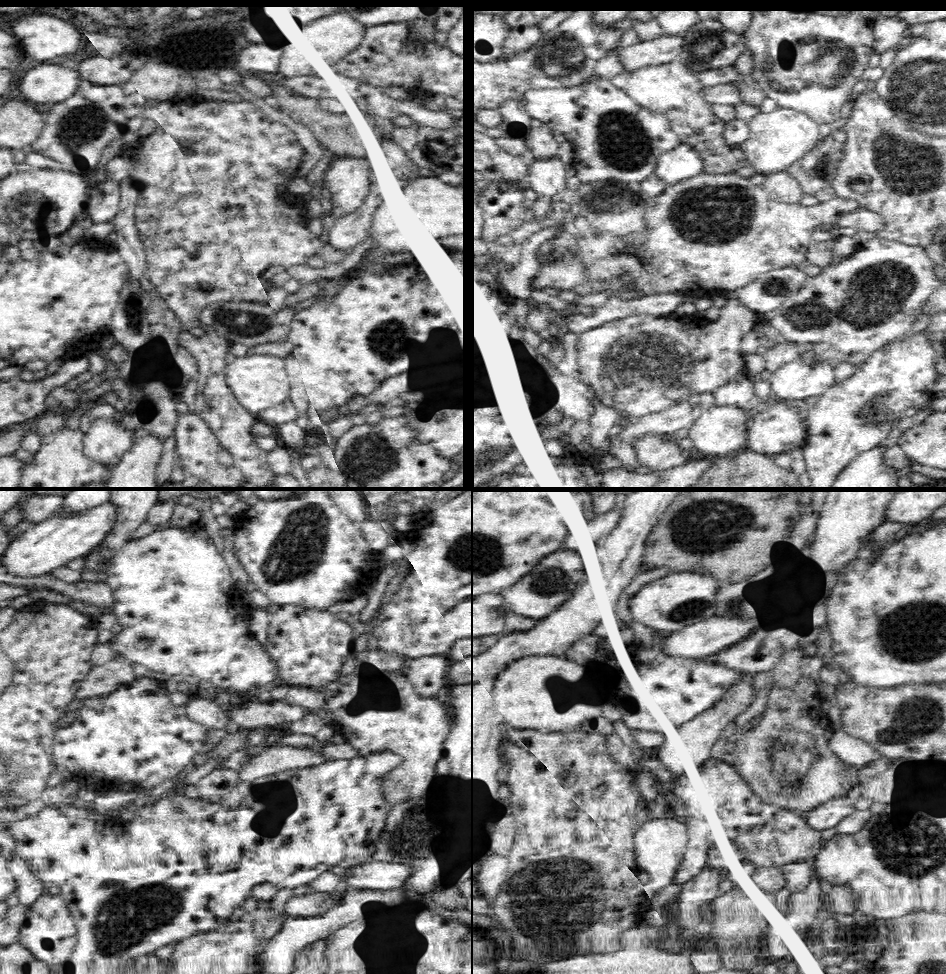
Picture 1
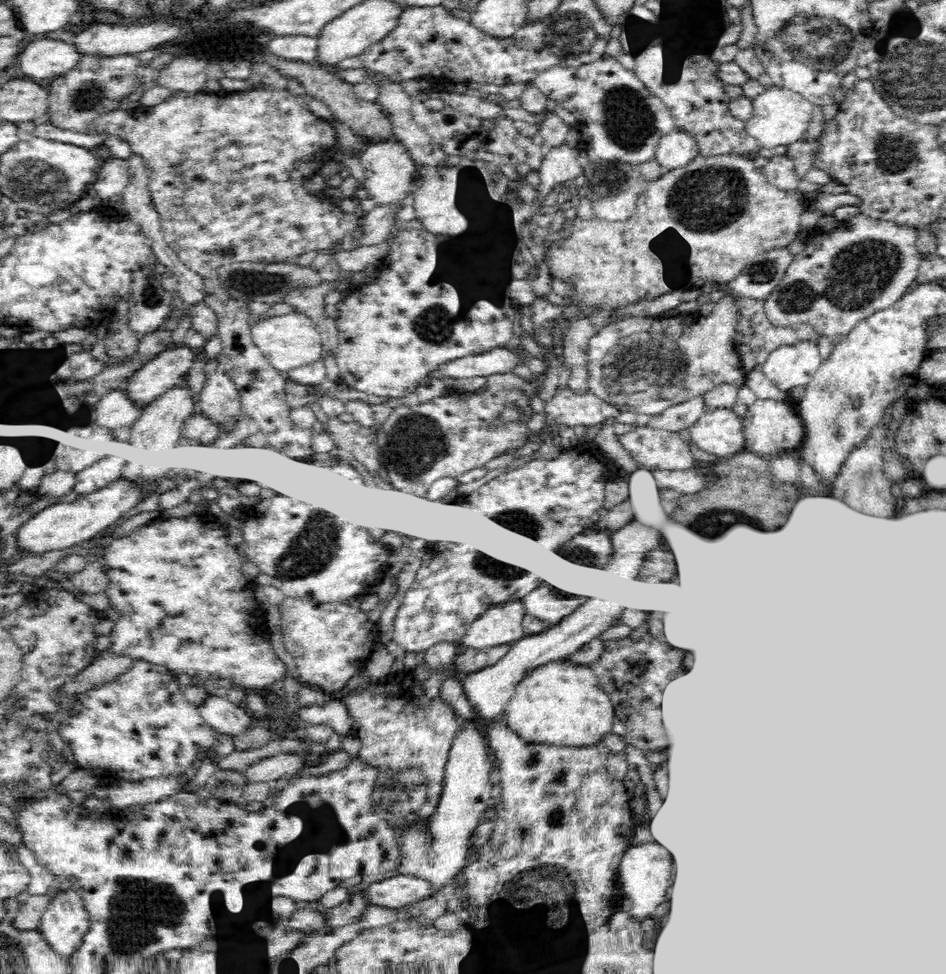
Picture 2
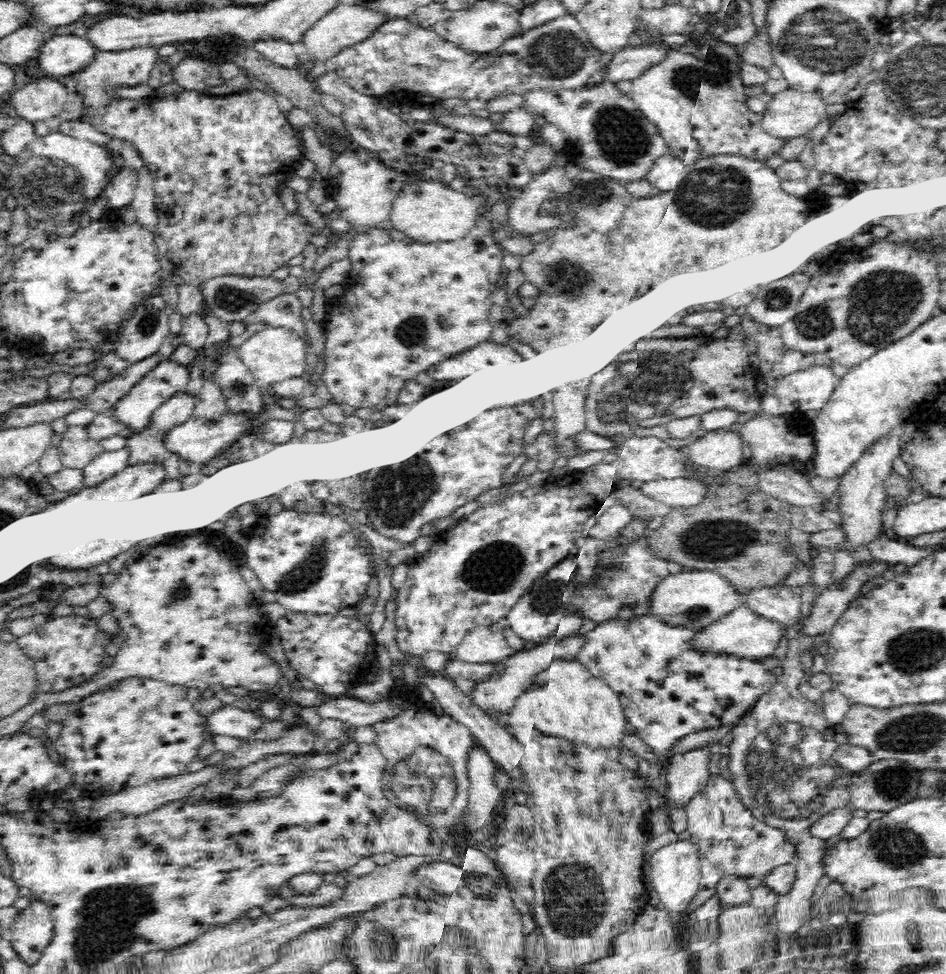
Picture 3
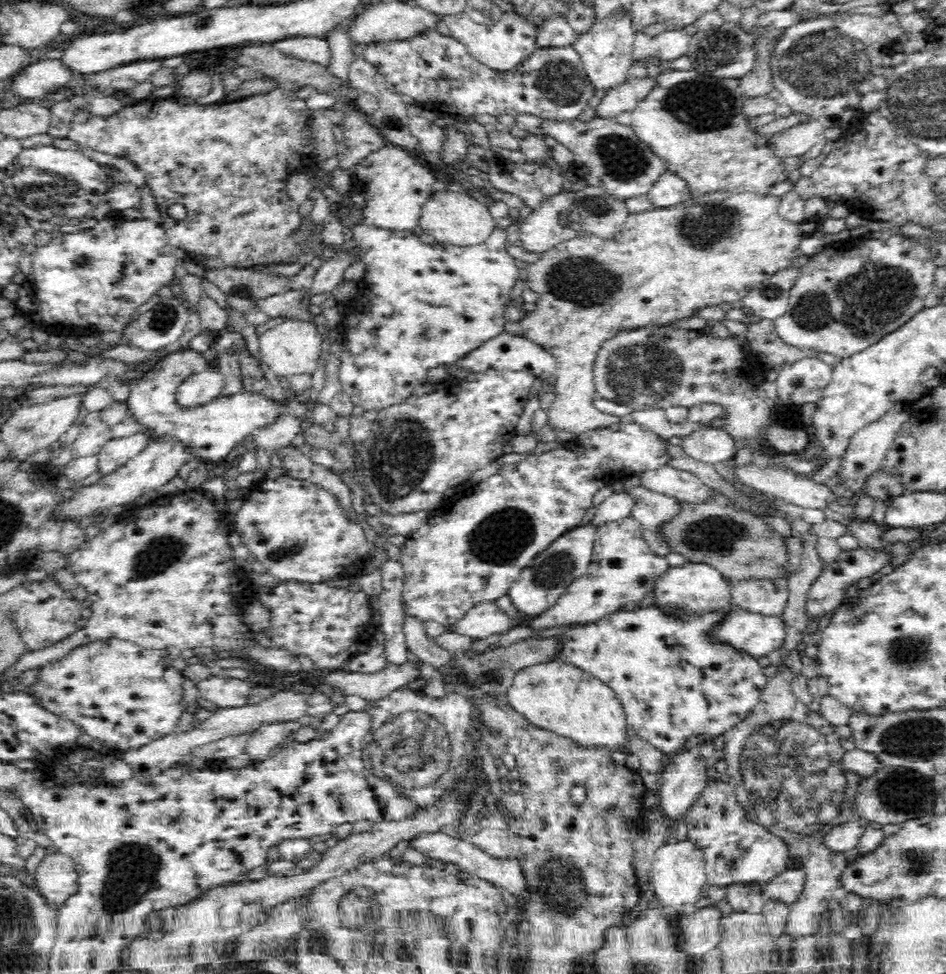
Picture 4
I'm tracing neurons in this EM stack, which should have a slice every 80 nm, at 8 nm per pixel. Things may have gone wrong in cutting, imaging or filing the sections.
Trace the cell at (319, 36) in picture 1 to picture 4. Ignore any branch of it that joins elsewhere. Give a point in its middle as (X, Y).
(395, 22)

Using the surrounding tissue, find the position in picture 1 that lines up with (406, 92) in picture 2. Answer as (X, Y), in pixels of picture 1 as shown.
(379, 104)

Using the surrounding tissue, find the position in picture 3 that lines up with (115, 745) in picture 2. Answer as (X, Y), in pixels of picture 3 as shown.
(107, 760)

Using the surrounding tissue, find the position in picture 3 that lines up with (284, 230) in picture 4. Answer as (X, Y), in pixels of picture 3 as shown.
(265, 235)

